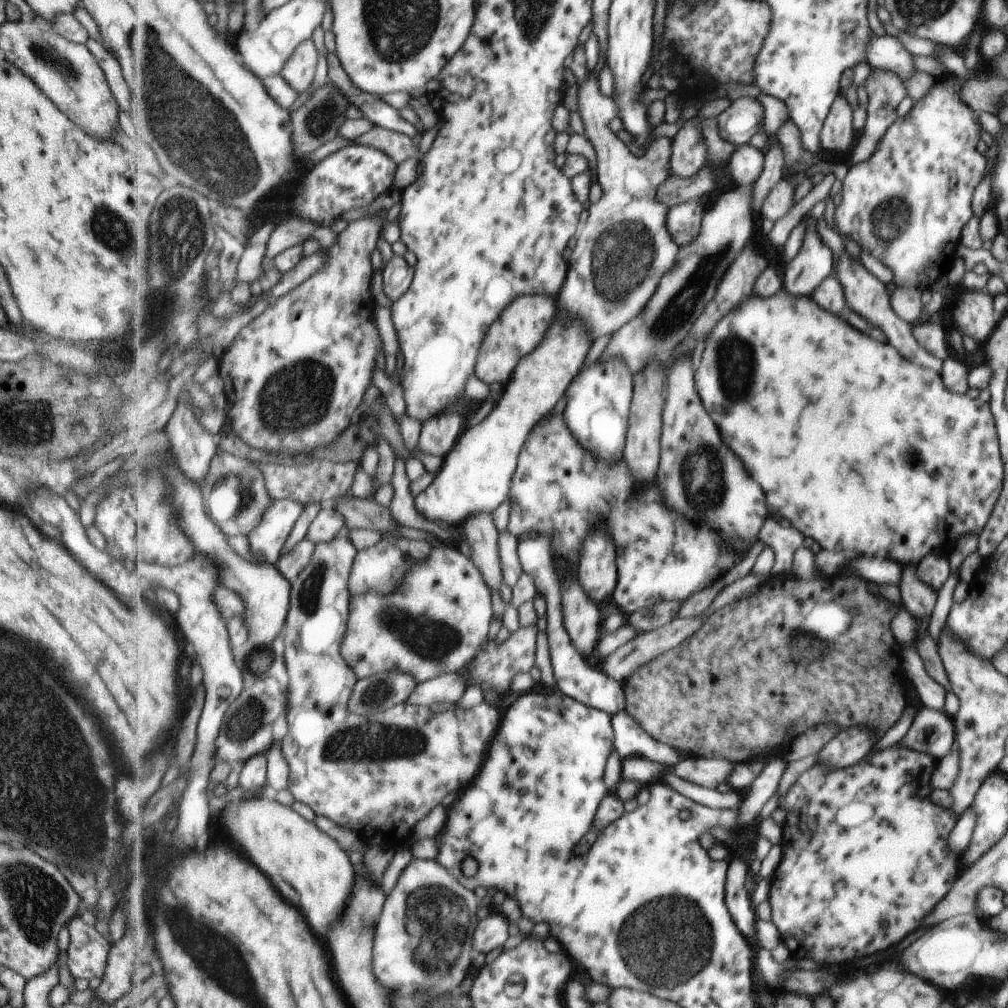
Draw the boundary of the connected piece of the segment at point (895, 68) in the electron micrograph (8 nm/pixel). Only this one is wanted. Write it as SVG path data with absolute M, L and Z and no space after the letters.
M884 35L872 36L868 40L866 62L875 69L885 69L894 72L901 80L907 78L913 71L911 54L907 52L895 37Z

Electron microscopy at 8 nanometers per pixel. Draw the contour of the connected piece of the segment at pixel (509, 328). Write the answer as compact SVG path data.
M529 294L525 298L517 298L517 302L513 302L513 306L509 306L509 310L501 313L501 316L493 322L491 329L488 330L479 352L476 375L481 380L482 386L495 384L495 382L503 386L507 384L507 380L511 378L519 360L523 356L531 354L545 338L545 332L549 330L553 318L555 318L555 312L557 312L557 304L551 296Z

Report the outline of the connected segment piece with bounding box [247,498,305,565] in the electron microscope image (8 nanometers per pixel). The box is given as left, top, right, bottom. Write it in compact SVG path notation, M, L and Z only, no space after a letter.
M277 499L267 507L262 521L248 534L250 548L266 565L275 565L286 542L304 512L305 504L293 499Z

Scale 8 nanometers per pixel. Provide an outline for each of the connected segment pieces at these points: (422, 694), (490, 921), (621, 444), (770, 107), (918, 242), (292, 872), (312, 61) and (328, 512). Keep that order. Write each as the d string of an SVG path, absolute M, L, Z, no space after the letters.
M466 670L441 675L436 679L419 683L407 699L407 703L426 707L445 702L454 705L465 694L467 687Z
M492 913L486 919L479 922L473 935L474 954L484 954L487 956L496 948L505 946L509 940L509 922L503 913Z
M621 358L602 361L584 367L569 385L564 416L577 440L605 460L621 458L628 441L628 428L634 395L634 374Z
M767 93L758 95L756 98L762 102L766 110L763 128L767 140L763 152L767 154L775 146L776 142L779 143L778 132L784 123L791 120L790 110L784 100Z
M952 72L945 73L942 77L932 76L932 78L935 78L937 81L928 90L926 96L918 101L914 101L913 106L905 116L901 116L901 118L897 117L884 130L881 138L876 142L873 154L870 154L864 161L849 164L847 174L844 175L844 179L842 180L841 202L839 202L839 206L834 210L833 215L835 226L841 234L848 236L859 247L862 246L875 257L875 260L879 260L881 264L891 269L893 273L892 283L896 287L920 286L924 289L929 288L931 282L935 282L935 280L939 280L941 276L947 274L947 270L949 270L949 266L951 266L951 262L955 258L955 244L959 240L959 232L961 232L963 225L971 216L971 194L973 194L973 190L975 190L975 186L981 180L983 170L985 170L985 158L981 156L976 147L977 140L979 140L978 116L975 116L973 109L970 109L969 105L961 100L959 78Z
M249 800L249 802L231 802L221 812L221 824L237 836L237 842L247 850L249 858L265 870L273 880L283 878L293 884L301 894L301 908L309 918L309 924L317 932L327 932L327 928L337 922L347 900L356 893L357 874L349 860L349 854L335 838L331 838L314 821L307 820L290 806L279 804L275 800Z
M309 39L299 45L285 63L282 70L283 78L300 93L307 92L315 80L317 62L319 62L319 52L315 48L315 42Z
M335 507L322 508L307 531L306 538L317 545L331 542L347 530L345 519Z

